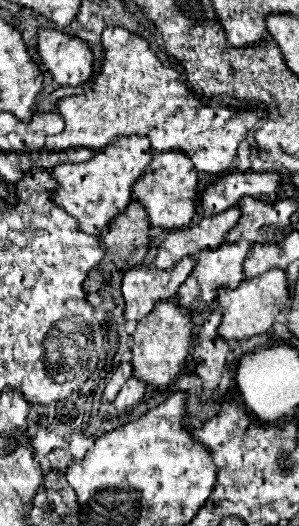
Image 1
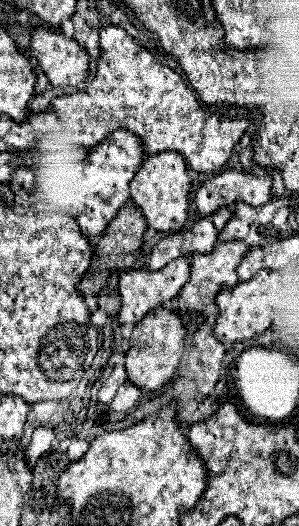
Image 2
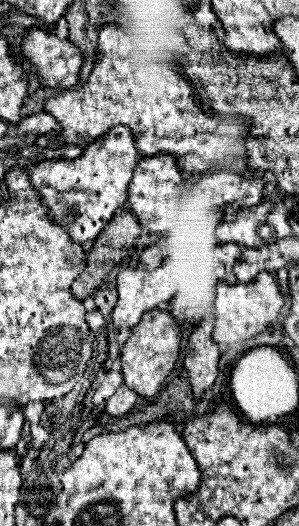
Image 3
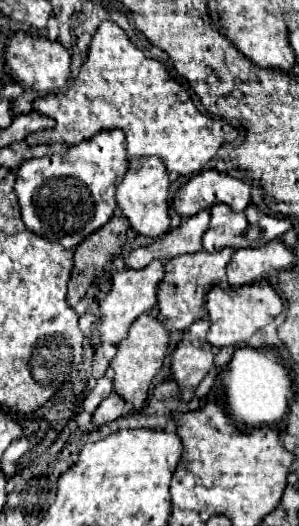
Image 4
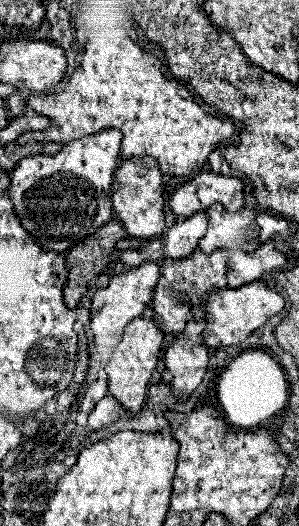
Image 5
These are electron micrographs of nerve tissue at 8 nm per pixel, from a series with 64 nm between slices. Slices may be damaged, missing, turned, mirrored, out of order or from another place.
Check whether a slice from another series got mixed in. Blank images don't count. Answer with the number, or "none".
none

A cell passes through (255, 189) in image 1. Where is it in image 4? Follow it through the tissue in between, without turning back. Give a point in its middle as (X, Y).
(202, 192)

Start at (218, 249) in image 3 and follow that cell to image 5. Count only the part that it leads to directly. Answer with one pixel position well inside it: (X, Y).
(185, 284)

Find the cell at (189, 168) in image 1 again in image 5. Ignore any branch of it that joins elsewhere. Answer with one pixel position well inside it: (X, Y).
(138, 188)

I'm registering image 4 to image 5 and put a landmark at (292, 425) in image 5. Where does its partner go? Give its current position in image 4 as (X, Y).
(292, 425)

